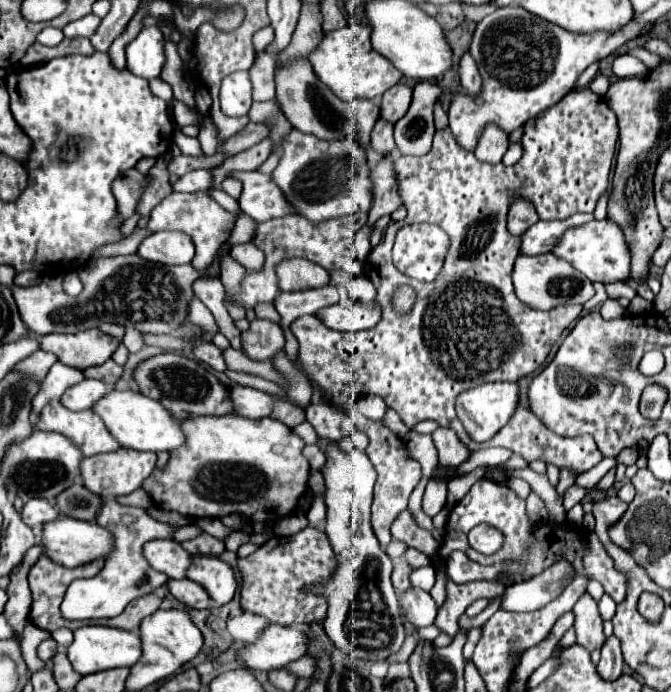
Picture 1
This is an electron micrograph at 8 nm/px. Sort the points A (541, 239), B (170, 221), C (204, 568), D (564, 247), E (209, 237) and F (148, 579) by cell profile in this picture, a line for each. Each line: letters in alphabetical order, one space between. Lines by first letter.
A
B E
C
D
F

